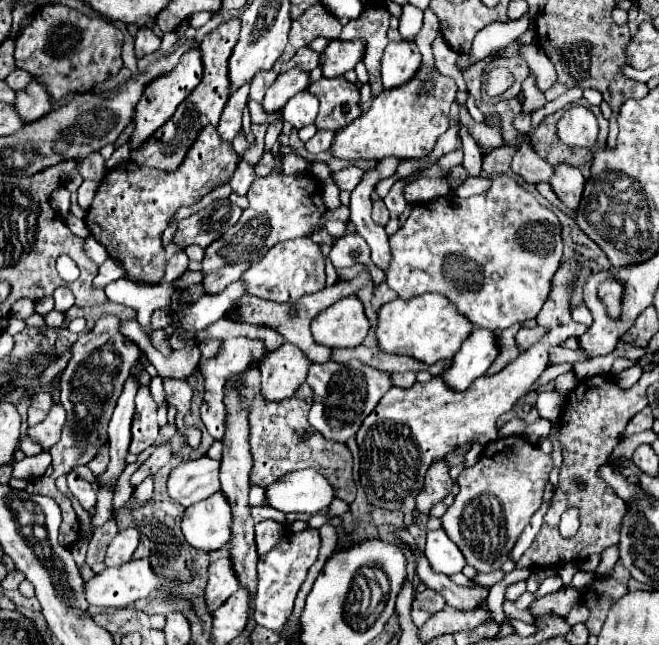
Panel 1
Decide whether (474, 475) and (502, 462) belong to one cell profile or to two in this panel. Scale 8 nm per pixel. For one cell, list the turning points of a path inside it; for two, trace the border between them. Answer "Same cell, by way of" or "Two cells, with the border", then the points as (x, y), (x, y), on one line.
Same cell, by way of (479, 475)

